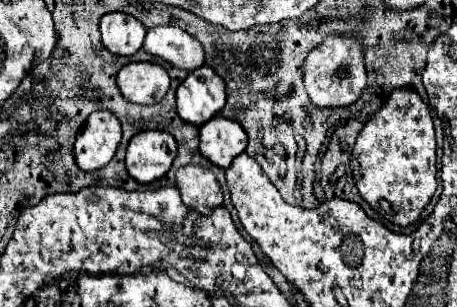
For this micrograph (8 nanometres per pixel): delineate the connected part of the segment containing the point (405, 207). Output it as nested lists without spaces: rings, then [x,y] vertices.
[[[395,89],[395,95],[363,125],[351,167],[357,169],[361,197],[387,221],[407,227],[419,219],[437,189],[435,129],[429,105],[411,89]]]

